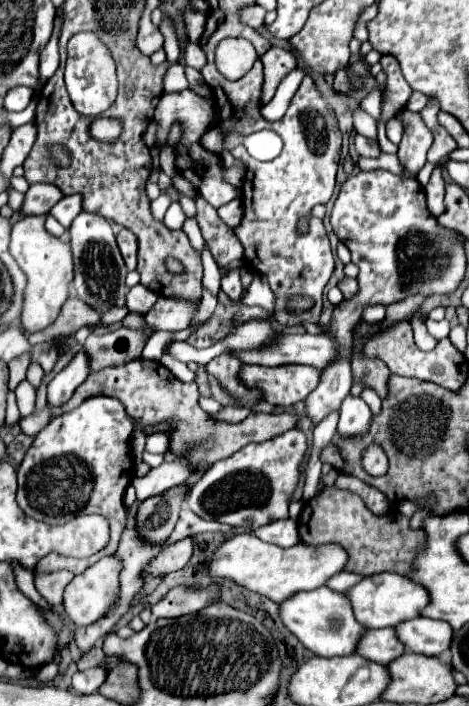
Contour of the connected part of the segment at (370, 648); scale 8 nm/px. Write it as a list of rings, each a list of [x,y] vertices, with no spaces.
[[[392,627],[386,629],[370,629],[366,635],[362,635],[356,651],[356,655],[364,655],[364,659],[372,659],[376,663],[390,663],[398,655],[404,653],[402,643],[396,639],[396,633]]]

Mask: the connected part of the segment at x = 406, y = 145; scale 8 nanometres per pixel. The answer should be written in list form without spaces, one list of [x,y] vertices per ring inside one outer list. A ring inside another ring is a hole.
[[[408,109],[398,111],[400,121],[404,123],[404,135],[398,145],[398,157],[406,167],[406,177],[418,173],[426,163],[426,153],[432,145],[432,133],[426,125],[414,125],[414,113]]]

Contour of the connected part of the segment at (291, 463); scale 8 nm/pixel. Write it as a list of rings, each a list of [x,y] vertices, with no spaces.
[[[300,429],[286,431],[264,443],[250,443],[232,457],[208,467],[192,485],[186,505],[202,519],[214,519],[250,531],[278,519],[288,519],[288,505],[298,487],[306,451],[306,435]]]

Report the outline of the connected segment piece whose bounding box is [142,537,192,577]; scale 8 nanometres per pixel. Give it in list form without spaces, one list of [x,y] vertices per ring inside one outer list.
[[[186,537],[172,545],[162,547],[162,551],[144,567],[142,577],[162,577],[172,571],[182,569],[192,557],[192,539]]]

